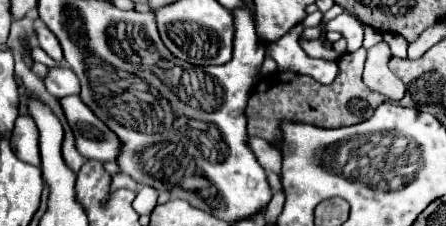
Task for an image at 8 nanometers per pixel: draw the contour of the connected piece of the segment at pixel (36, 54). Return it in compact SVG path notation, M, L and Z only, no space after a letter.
M35 47L35 49L31 51L31 55L33 55L35 61L45 63L47 67L65 67L65 61L61 61L61 63L59 63L59 61L53 61L53 59L51 59L51 57L41 49L41 47Z

